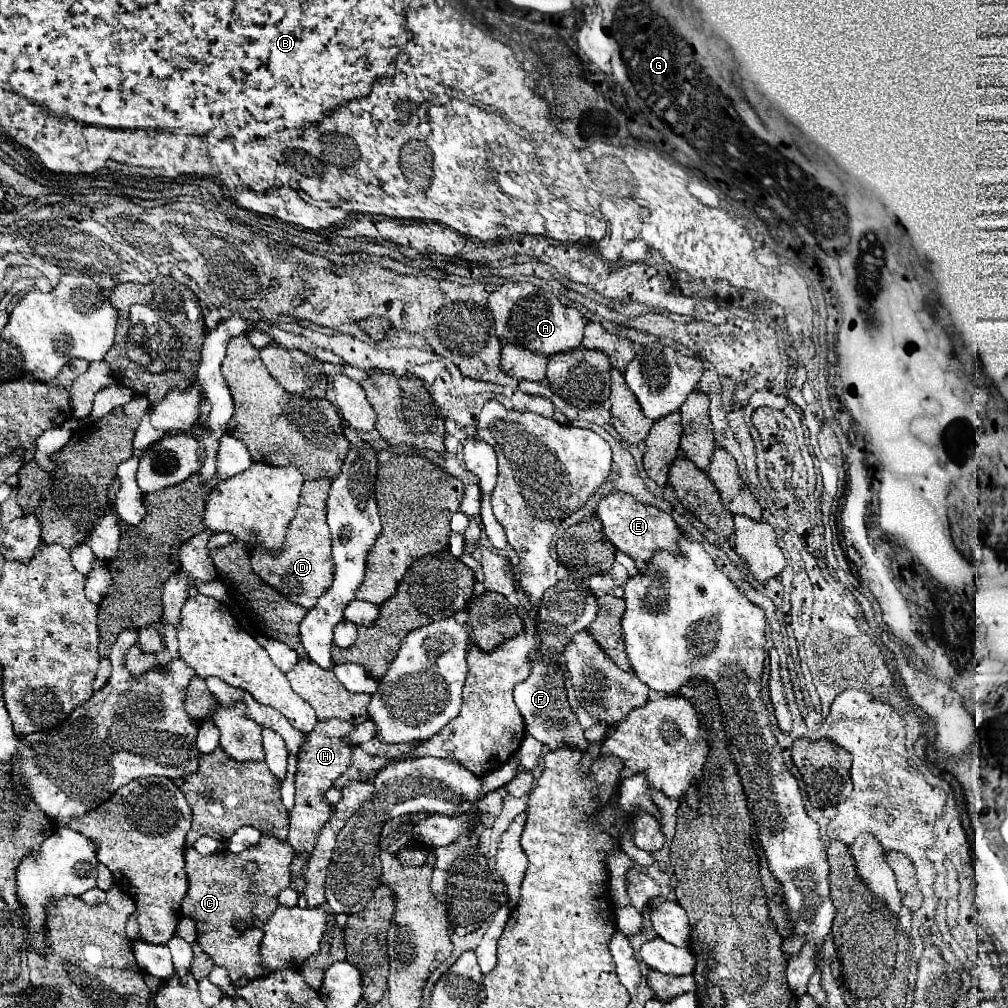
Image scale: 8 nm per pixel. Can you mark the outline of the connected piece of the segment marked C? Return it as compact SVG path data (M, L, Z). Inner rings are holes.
M261 834L259 844L243 850L239 854L228 850L217 851L201 856L193 846L185 850L185 870L187 870L187 894L181 904L181 912L191 916L197 924L197 942L209 954L209 958L227 968L231 980L247 976L249 980L263 976L265 970L259 970L259 942L263 930L251 924L253 918L267 922L267 918L277 908L277 896L283 888L289 886L289 864L295 856L295 850L289 842L283 842L271 834ZM247 862L257 862L257 872L247 874L243 868ZM249 886L257 886L257 894L249 896ZM237 918L243 920L243 932L233 924Z

